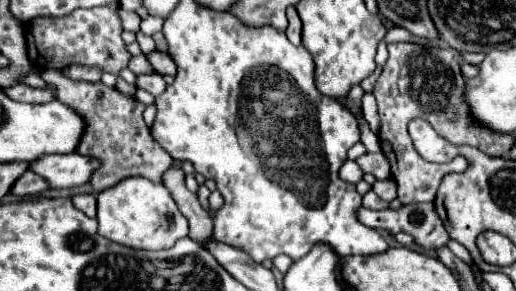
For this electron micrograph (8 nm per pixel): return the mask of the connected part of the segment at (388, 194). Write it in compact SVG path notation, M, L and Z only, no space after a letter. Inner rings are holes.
M388 178L388 180L376 180L374 186L372 186L372 190L374 190L382 200L386 200L386 202L392 202L392 200L396 198L396 182L394 182L392 178Z

